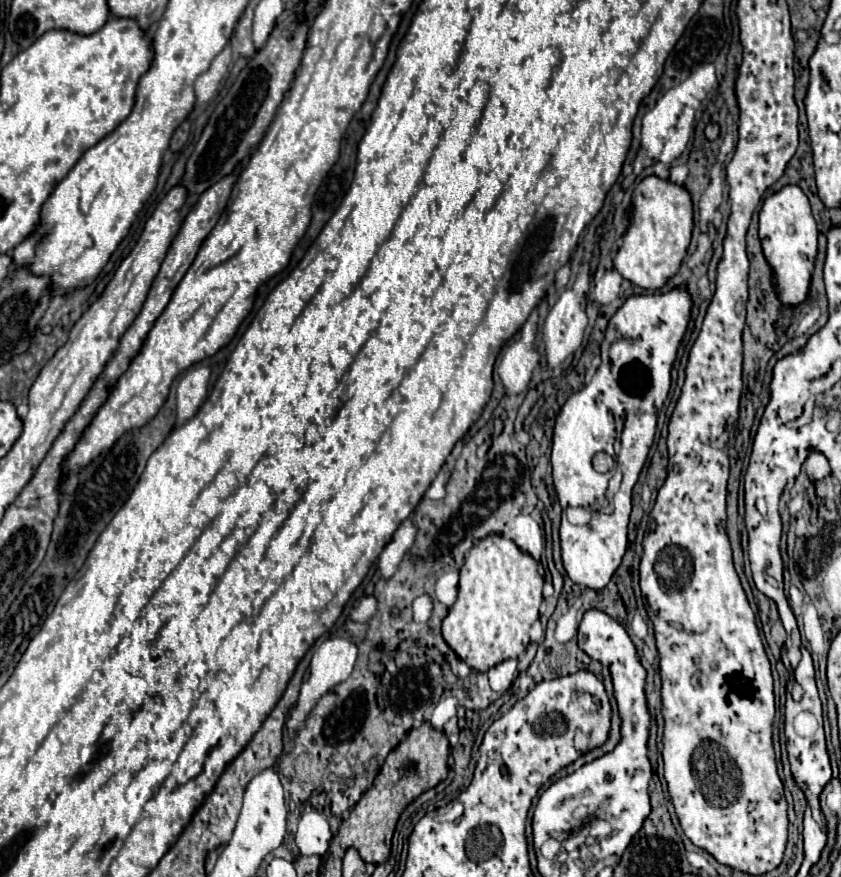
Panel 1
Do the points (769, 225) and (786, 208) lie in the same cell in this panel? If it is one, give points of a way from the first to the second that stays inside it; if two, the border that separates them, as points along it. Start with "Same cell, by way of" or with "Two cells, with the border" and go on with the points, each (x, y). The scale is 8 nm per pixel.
Same cell, by way of (782, 213)

